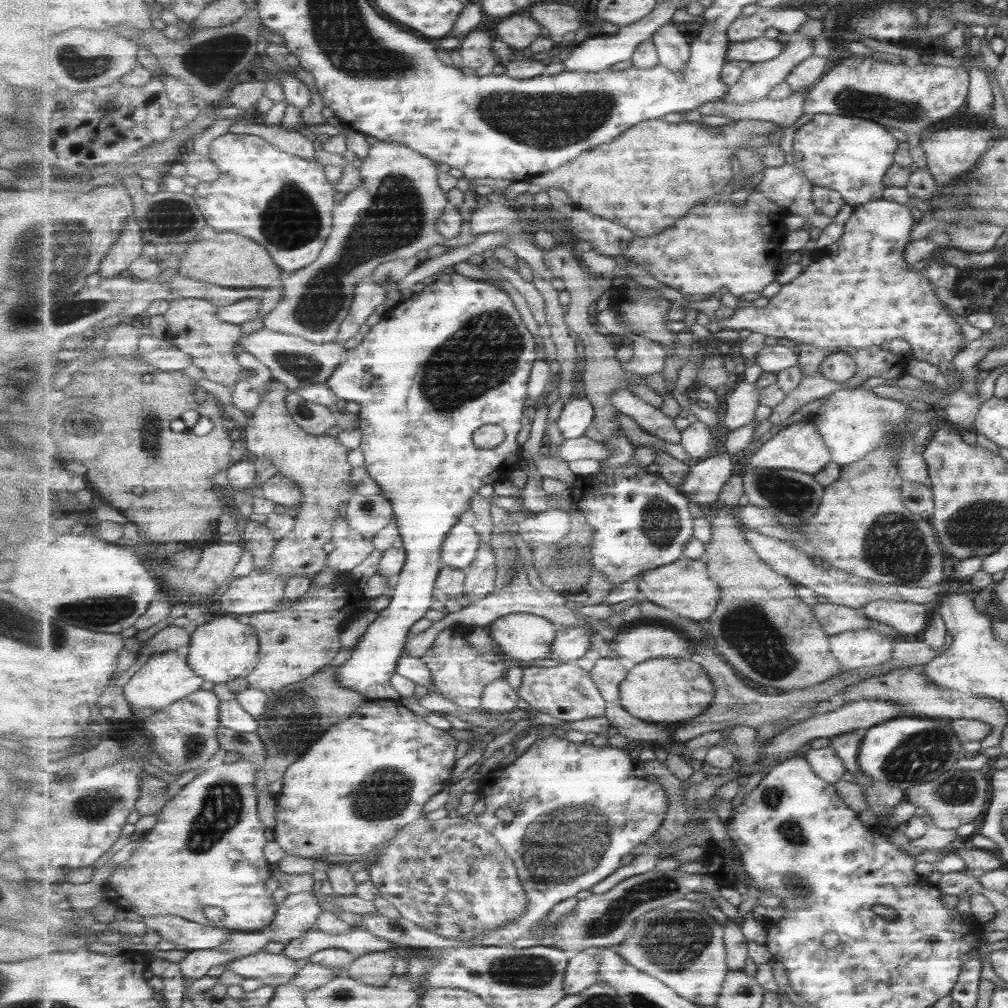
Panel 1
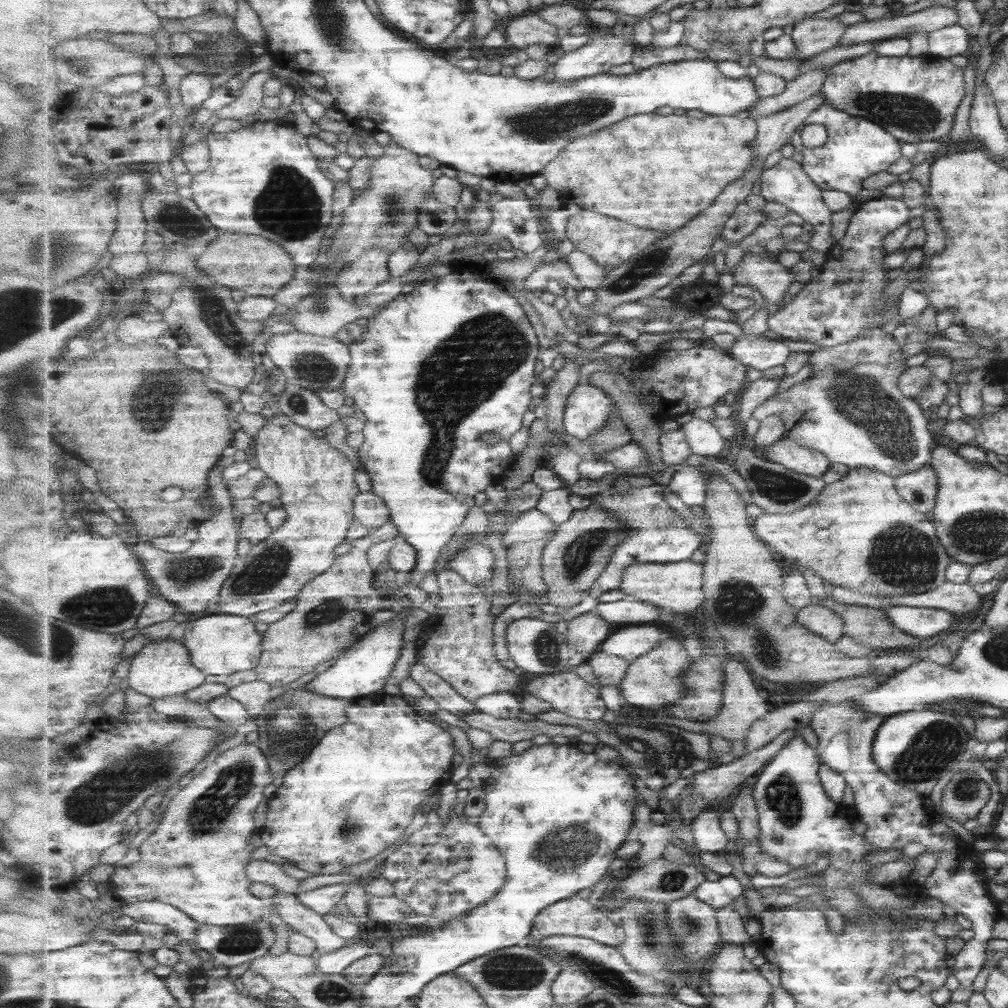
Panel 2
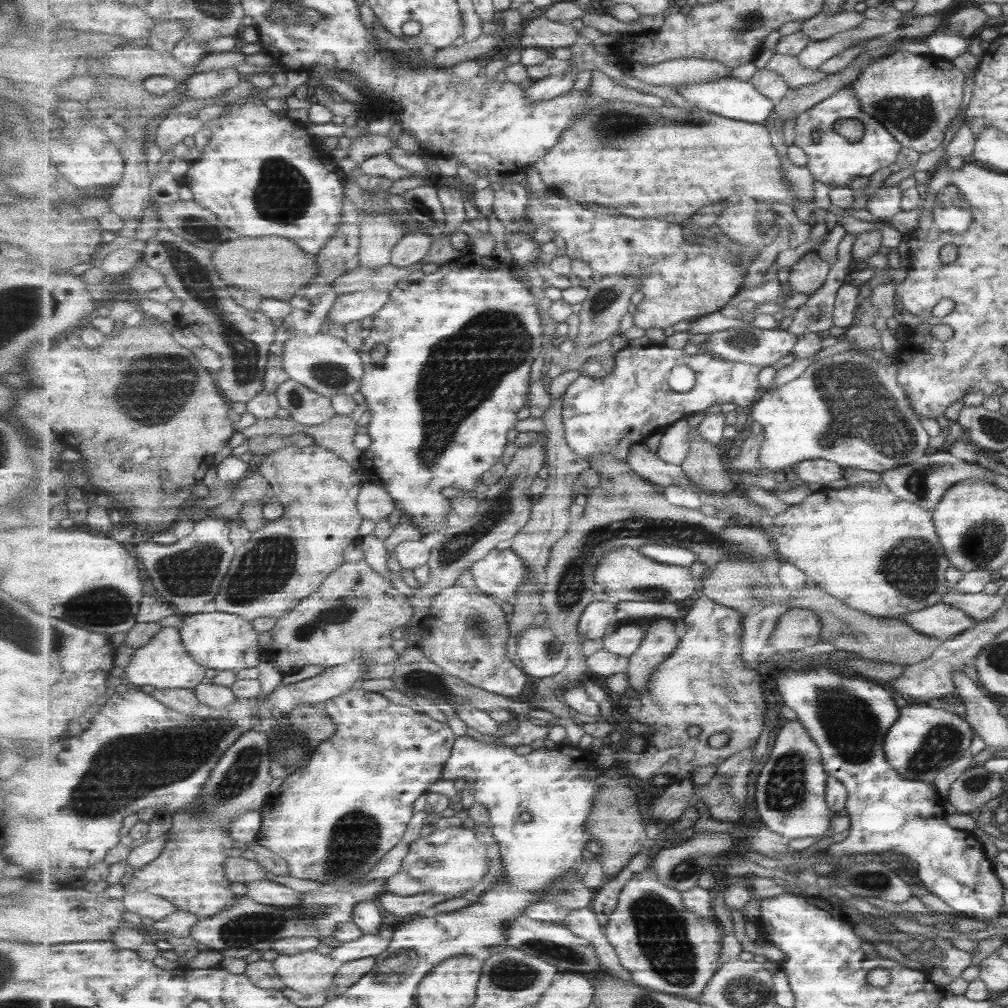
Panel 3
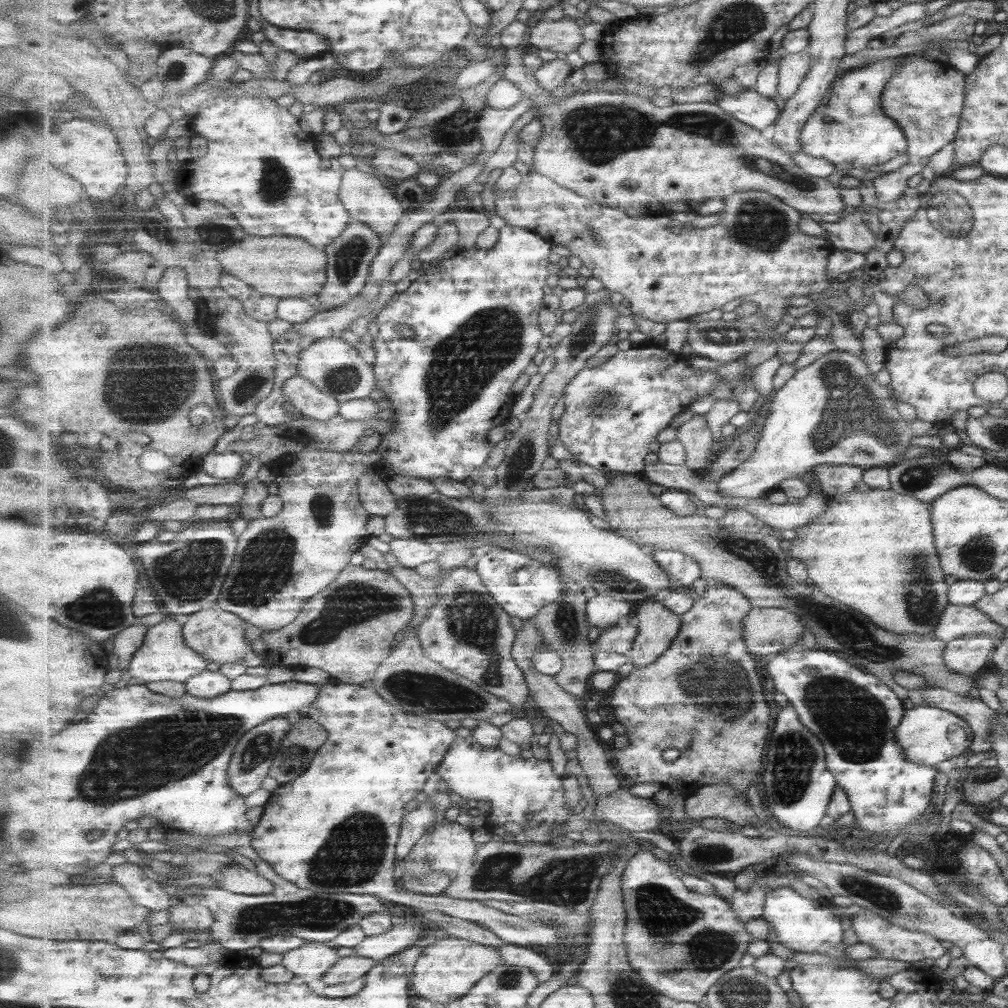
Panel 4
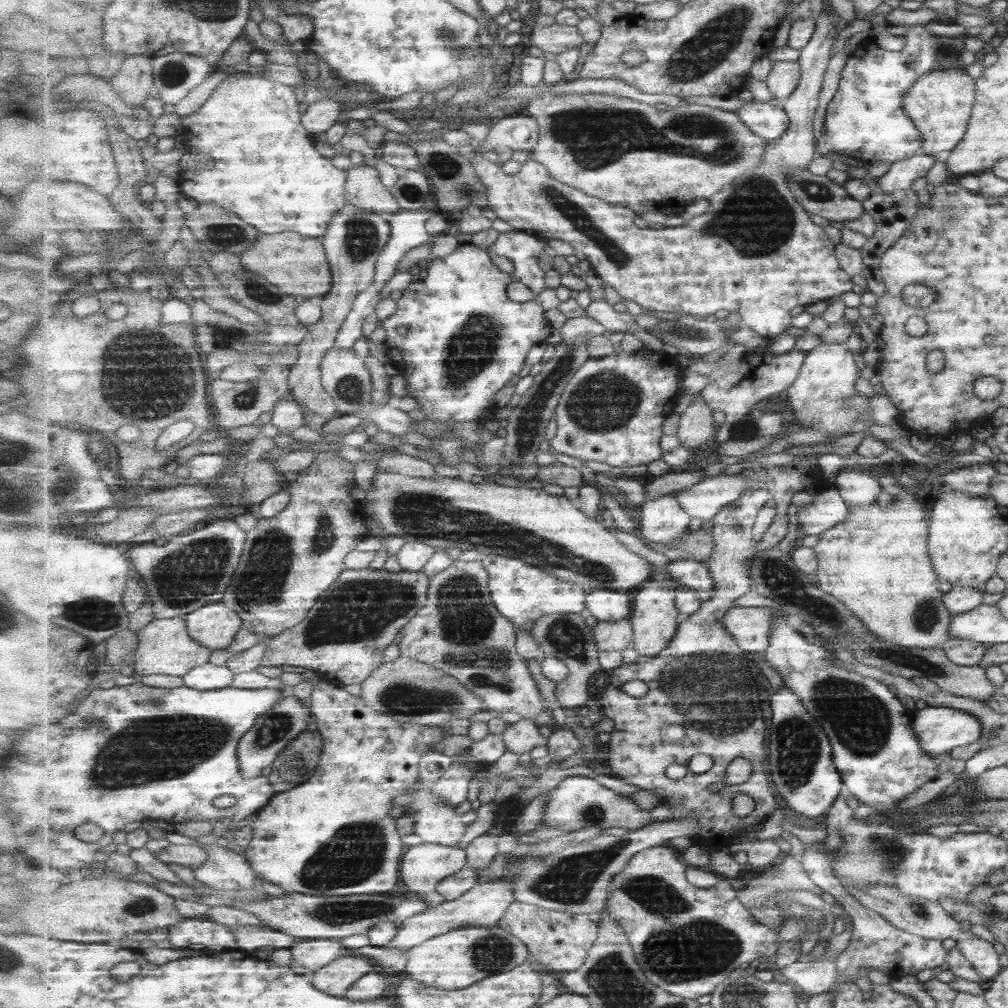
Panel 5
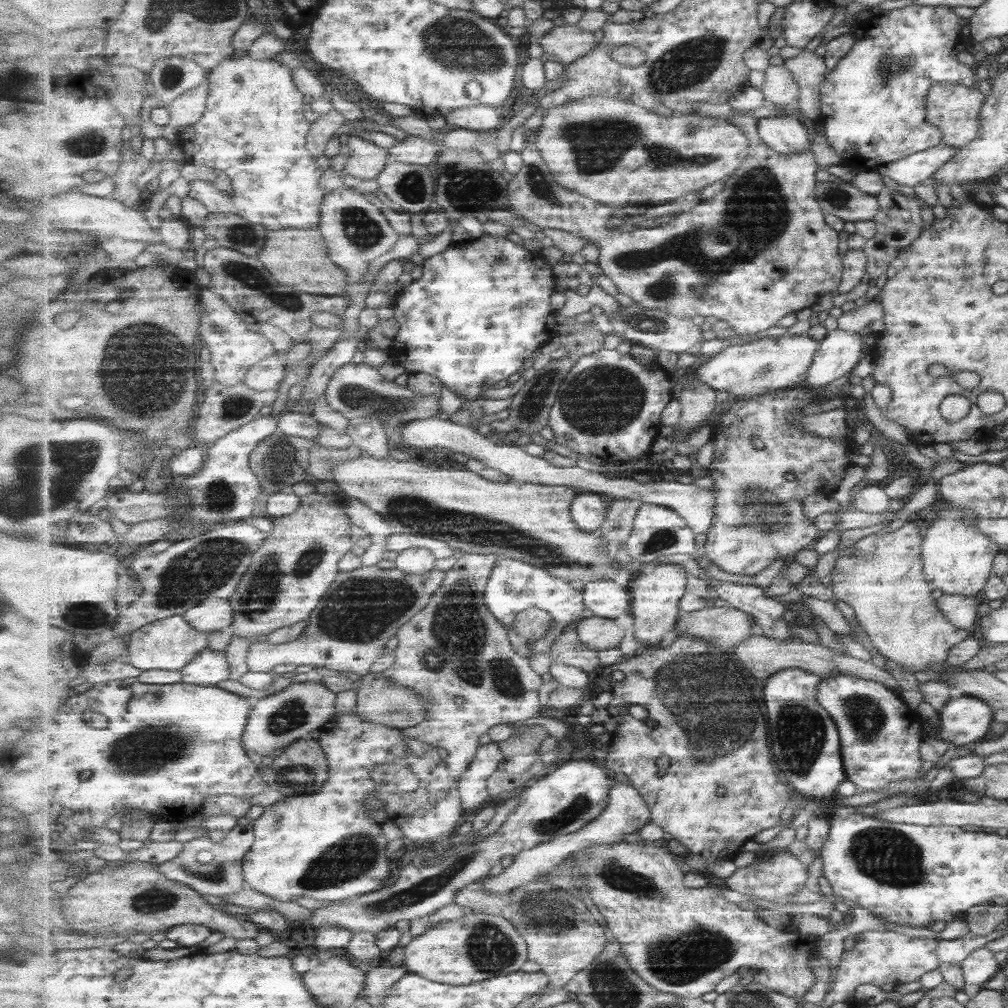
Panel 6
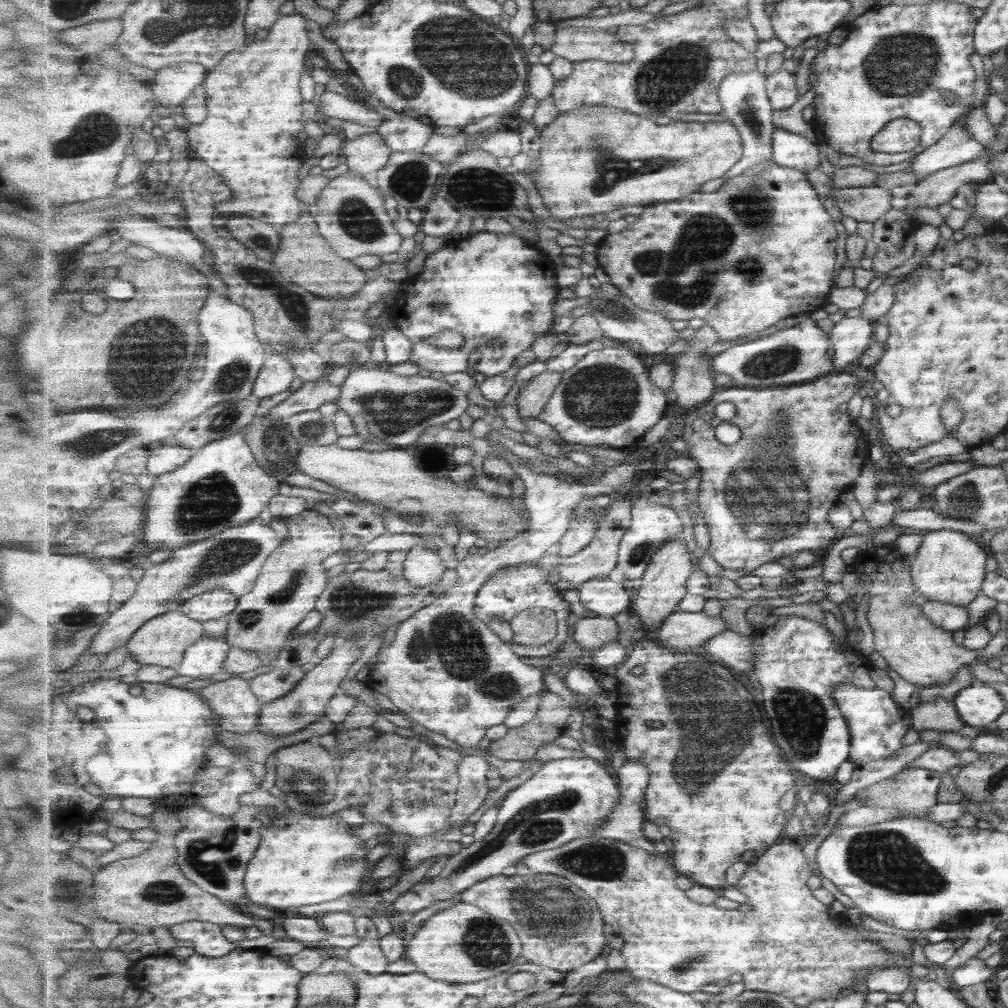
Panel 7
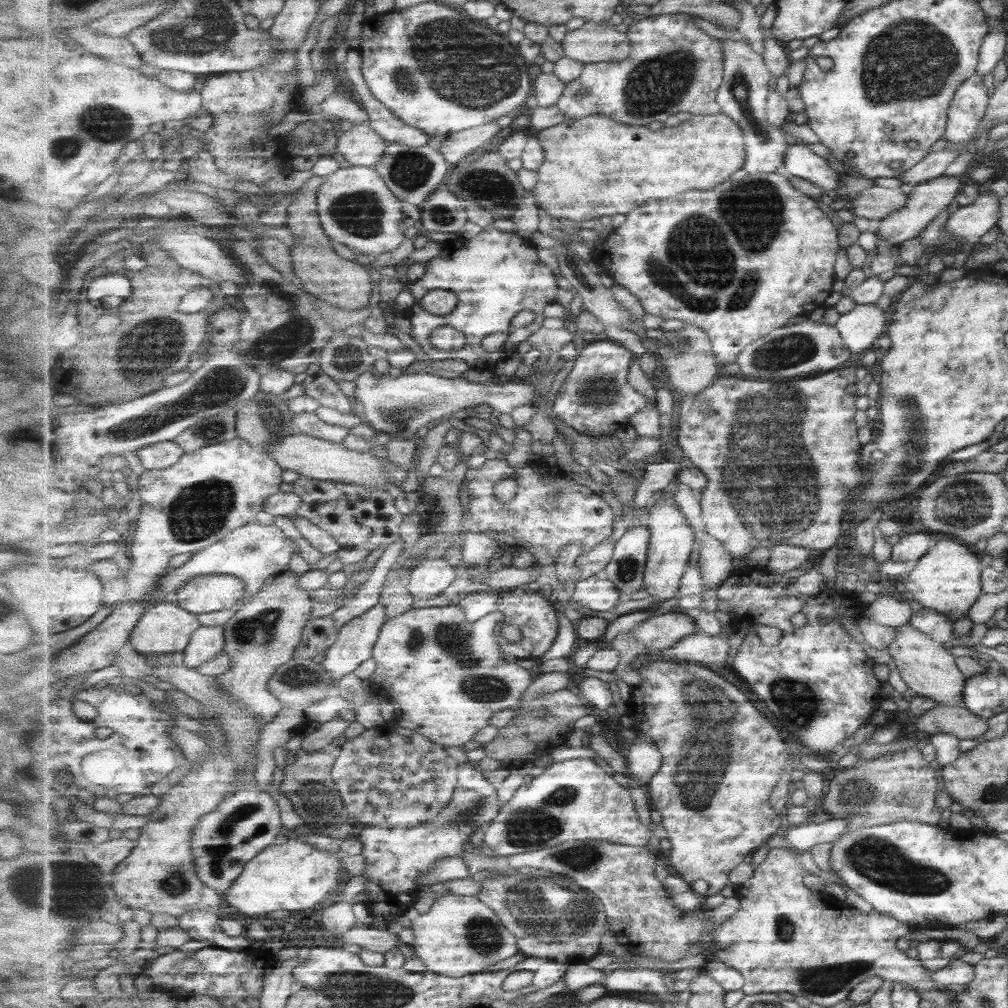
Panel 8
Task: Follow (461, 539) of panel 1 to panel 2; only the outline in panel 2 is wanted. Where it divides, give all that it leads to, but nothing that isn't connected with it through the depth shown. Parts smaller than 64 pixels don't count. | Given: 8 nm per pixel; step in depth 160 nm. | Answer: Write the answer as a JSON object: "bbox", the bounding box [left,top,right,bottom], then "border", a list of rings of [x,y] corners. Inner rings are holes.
{"bbox":[444,540,495,587],"border":[[[468,540],[464,548],[448,562],[444,570],[451,569],[458,572],[467,582],[488,587],[495,570],[495,556],[493,550],[479,542]]]}

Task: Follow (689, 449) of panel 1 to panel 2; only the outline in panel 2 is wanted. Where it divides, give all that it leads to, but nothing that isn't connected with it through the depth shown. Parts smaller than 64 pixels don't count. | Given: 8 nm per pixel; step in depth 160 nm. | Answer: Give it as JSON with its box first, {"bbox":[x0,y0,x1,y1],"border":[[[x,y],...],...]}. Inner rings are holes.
{"bbox":[681,418,726,459],"border":[[[692,418],[681,428],[685,431],[687,444],[693,455],[711,456],[717,459],[717,455],[723,452],[726,438],[721,436],[719,428],[715,424],[711,424],[711,421]]]}

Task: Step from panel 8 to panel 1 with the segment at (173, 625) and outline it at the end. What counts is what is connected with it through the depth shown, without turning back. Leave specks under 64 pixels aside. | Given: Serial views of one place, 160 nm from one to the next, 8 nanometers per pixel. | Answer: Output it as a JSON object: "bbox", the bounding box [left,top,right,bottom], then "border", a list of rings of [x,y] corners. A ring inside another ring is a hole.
{"bbox":[123,651,205,711],"border":[[[167,651],[152,654],[149,662],[138,670],[123,686],[125,699],[131,704],[132,711],[142,708],[155,708],[161,710],[170,704],[197,692],[203,686],[205,679],[199,676],[188,663],[188,659],[178,652]]]}

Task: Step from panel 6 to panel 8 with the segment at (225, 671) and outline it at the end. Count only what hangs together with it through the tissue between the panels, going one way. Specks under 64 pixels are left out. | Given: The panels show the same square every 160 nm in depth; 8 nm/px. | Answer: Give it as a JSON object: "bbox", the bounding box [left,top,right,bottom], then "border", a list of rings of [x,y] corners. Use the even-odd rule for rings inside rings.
{"bbox":[183,625,225,669],"border":[[[201,625],[192,634],[191,640],[183,652],[184,664],[195,669],[201,663],[220,655],[224,652],[225,641],[224,625]]]}

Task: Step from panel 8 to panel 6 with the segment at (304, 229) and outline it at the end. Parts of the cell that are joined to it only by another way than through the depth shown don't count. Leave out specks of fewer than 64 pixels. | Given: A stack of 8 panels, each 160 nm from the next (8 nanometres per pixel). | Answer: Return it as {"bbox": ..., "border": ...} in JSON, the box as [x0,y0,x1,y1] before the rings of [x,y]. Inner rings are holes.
{"bbox":[259,228,350,296],"border":[[[285,228],[268,233],[267,244],[259,254],[259,260],[269,268],[280,285],[292,286],[296,291],[327,296],[345,296],[350,278],[339,265],[329,258],[328,246],[319,230]]]}

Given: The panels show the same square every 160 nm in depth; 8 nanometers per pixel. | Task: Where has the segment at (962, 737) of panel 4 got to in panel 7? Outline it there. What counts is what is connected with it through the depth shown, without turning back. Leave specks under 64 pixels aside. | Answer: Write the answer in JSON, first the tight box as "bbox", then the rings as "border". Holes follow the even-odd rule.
{"bbox":[955,683,1006,728],"border":[[[971,683],[955,693],[955,712],[963,726],[990,728],[994,720],[1006,711],[1002,696],[989,684]]]}

